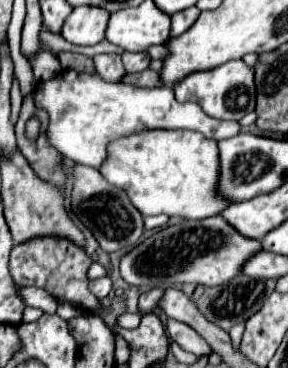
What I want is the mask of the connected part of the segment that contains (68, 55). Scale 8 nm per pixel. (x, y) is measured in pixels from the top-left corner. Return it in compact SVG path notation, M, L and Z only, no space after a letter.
M59 52L55 54L57 60L61 62L61 70L65 68L73 68L73 70L81 70L81 72L95 72L93 68L93 60L83 56L83 54L75 54L75 52Z

